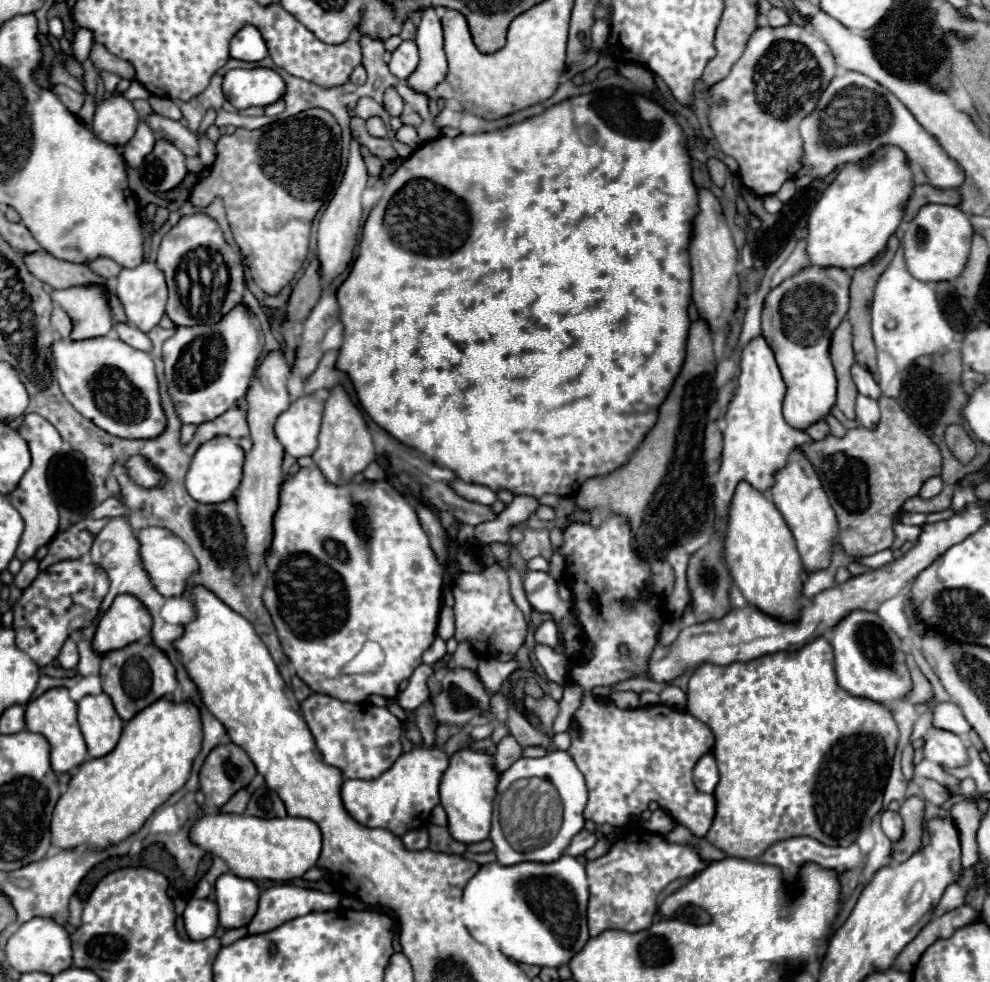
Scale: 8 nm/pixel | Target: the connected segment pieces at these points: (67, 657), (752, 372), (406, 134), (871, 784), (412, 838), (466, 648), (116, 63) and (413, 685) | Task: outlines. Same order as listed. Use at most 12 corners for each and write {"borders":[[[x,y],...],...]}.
{"borders":[[[68,638],[58,654],[58,662],[66,670],[78,664],[78,646]],[[762,336],[742,352],[714,503],[768,492],[812,442],[782,416],[786,386]],[[414,126],[396,130],[396,140],[412,150],[420,146]],[[824,636],[690,676],[716,738],[704,838],[850,846],[898,728]],[[428,828],[410,830],[402,836],[408,850],[428,848]],[[460,642],[450,666],[476,672],[476,656],[468,642]],[[94,44],[90,60],[96,70],[136,80],[134,66]],[[420,664],[398,696],[406,712],[420,708],[430,698],[426,680],[432,668]]]}

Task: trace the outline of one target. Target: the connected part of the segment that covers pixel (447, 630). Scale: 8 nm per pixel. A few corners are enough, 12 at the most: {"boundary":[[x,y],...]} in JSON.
{"boundary":[[444,606],[438,622],[438,636],[454,636],[452,608]]}

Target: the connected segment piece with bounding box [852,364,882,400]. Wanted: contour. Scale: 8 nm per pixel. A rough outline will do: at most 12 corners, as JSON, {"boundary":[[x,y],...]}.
{"boundary":[[852,366],[852,378],[860,394],[882,396],[880,386],[864,366]]}

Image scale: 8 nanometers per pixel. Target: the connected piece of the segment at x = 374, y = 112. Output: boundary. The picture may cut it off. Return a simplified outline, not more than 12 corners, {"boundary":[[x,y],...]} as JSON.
{"boundary":[[368,96],[358,100],[356,116],[368,120],[380,116],[386,124],[390,122],[384,106]]}

